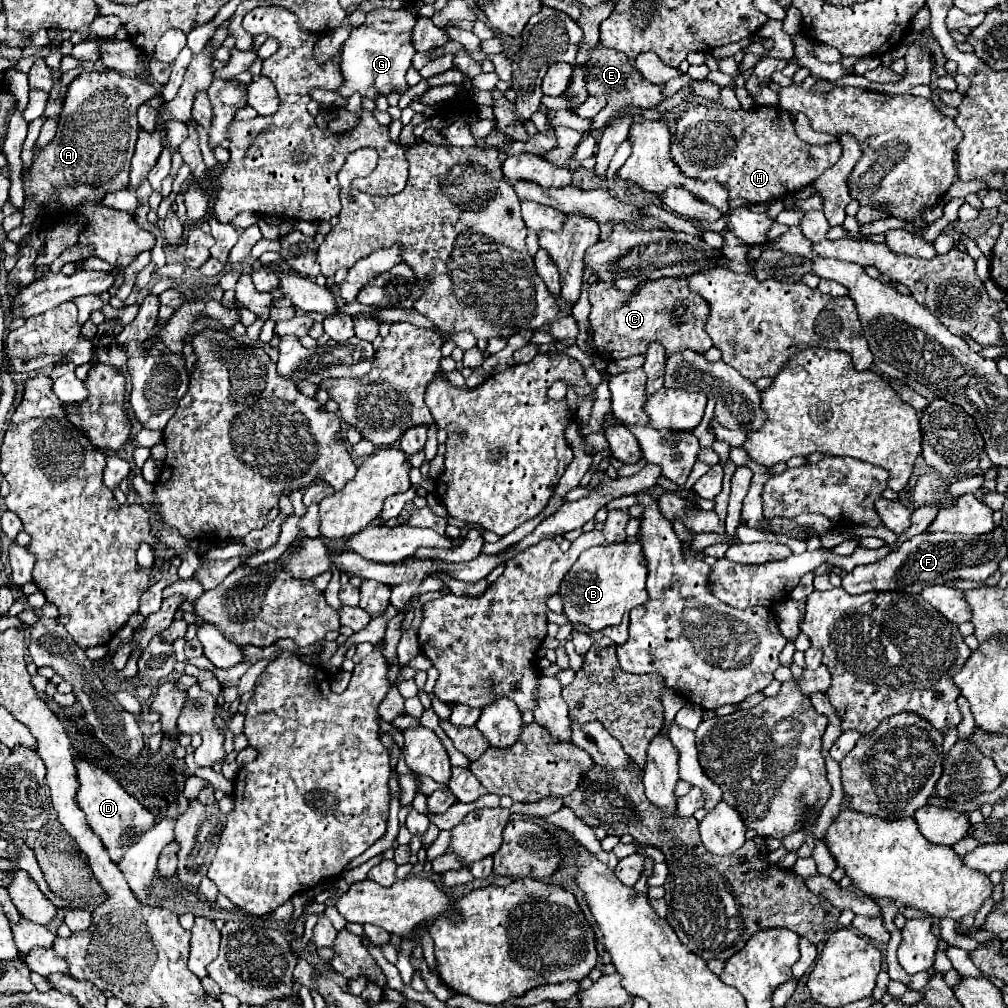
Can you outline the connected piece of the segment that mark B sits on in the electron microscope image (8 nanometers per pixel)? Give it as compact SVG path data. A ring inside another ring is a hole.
M619 542L589 548L563 578L559 594L569 622L583 622L591 630L619 624L625 612L645 602L645 560L639 544Z

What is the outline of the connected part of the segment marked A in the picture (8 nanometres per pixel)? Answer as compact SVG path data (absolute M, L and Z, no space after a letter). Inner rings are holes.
M83 72L79 78L75 78L65 94L63 110L59 116L59 126L55 138L43 146L43 148L33 148L33 164L29 166L27 172L21 174L23 180L23 190L25 196L31 198L33 202L39 202L45 208L45 200L51 200L57 196L59 208L67 212L75 212L79 216L87 218L87 226L81 232L77 244L79 246L91 246L93 256L99 256L101 260L117 266L121 272L133 262L133 258L155 246L155 238L151 232L141 230L133 218L131 212L115 210L103 204L103 196L107 192L117 192L125 190L129 182L129 162L133 156L139 124L135 122L135 110L139 104L151 100L157 96L157 90L151 86L145 86L137 78L127 78L119 72Z

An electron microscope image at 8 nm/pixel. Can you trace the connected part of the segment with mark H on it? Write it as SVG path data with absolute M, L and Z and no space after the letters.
M691 106L679 116L671 144L671 158L685 176L715 180L729 190L729 198L747 198L753 204L795 194L831 168L839 156L839 144L811 146L799 140L791 114L779 106L755 106L753 110Z

